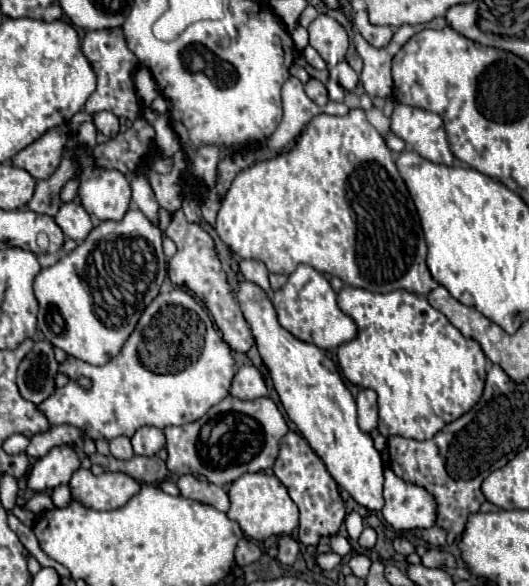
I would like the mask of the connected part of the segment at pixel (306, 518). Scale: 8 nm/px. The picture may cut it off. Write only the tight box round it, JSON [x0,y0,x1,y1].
[275,432,345,546]

